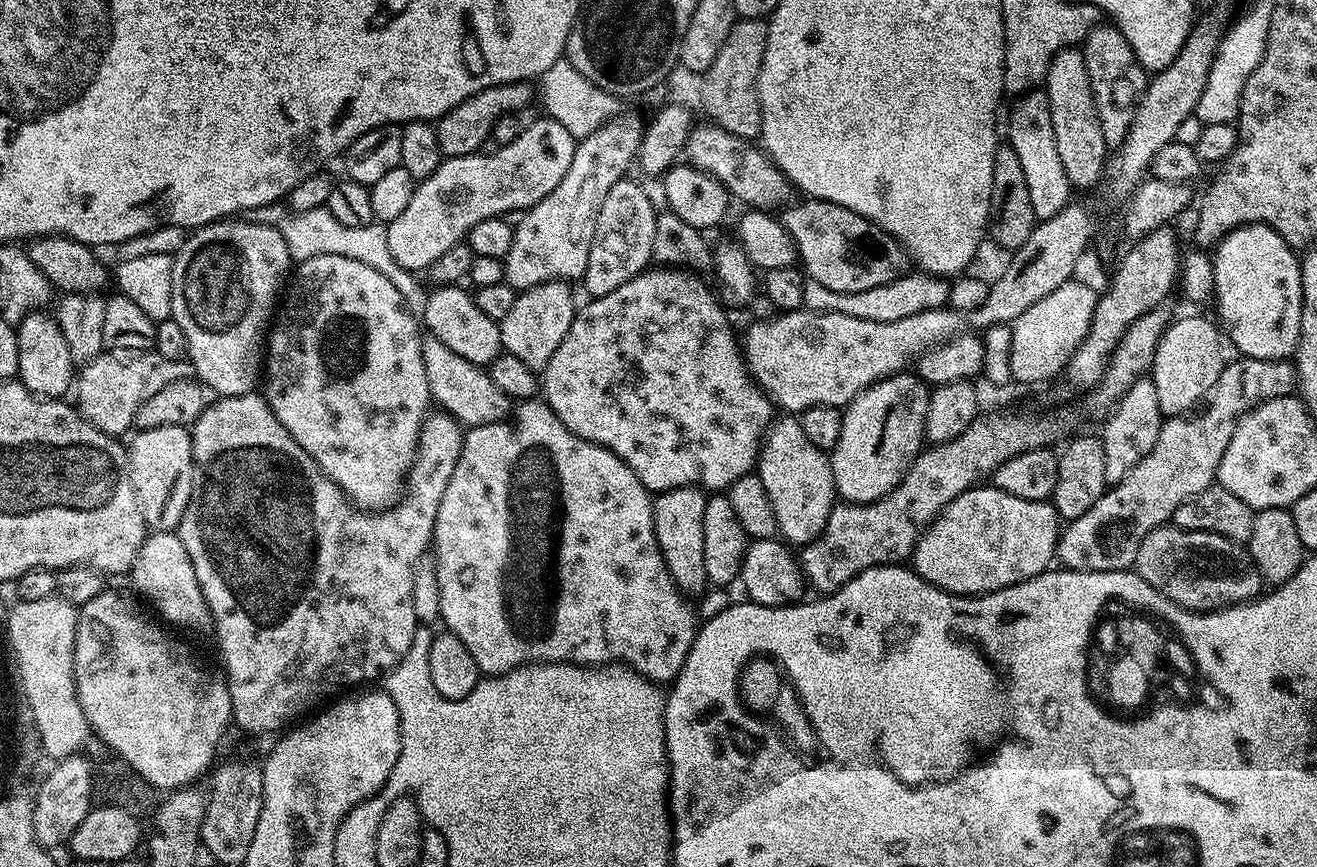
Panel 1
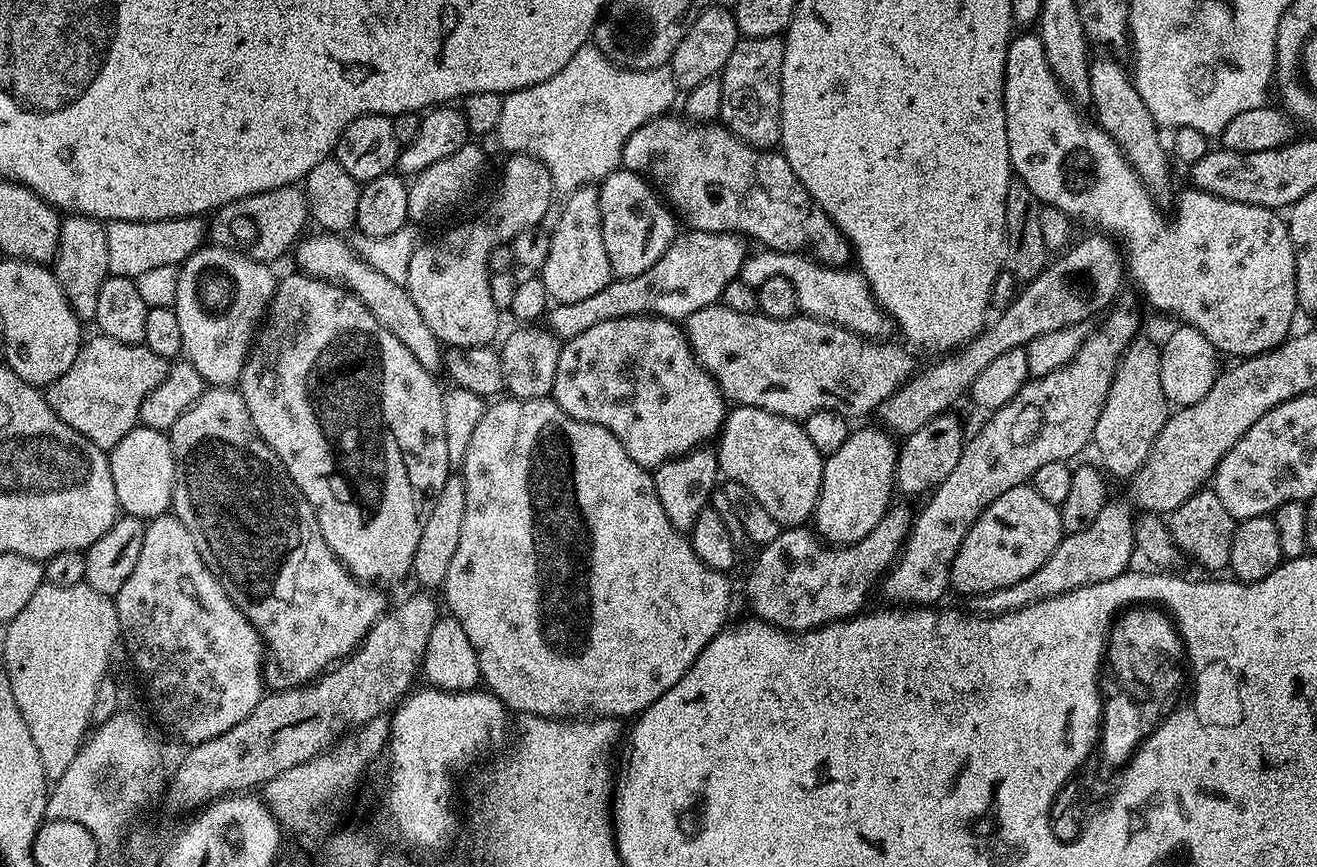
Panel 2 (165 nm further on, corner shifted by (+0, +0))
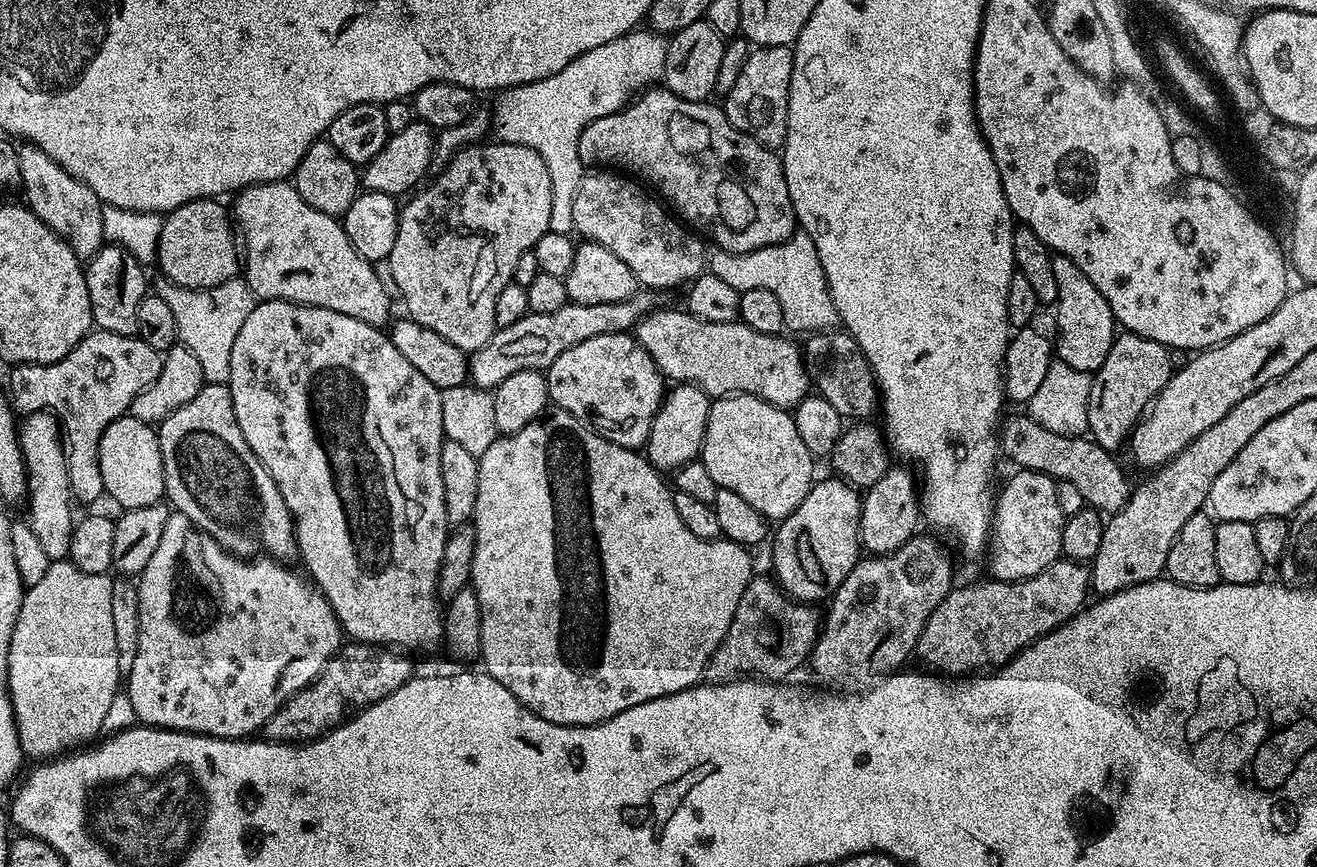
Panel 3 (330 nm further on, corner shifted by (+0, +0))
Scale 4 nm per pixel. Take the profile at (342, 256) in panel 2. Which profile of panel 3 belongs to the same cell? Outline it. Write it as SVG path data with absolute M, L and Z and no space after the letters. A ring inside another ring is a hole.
M275 180L269 184L252 184L249 188L240 189L235 200L236 205L231 205L230 212L234 217L235 227L242 237L242 279L244 283L248 285L249 290L252 291L253 297L255 297L257 301L292 300L295 304L309 304L310 306L318 306L319 308L338 310L342 314L350 314L354 318L358 318L367 324L384 326L384 323L386 323L385 325L389 323L388 307L392 304L391 298L388 297L389 285L387 283L384 285L383 282L380 281L379 274L372 269L375 268L373 261L362 258L362 254L358 254L358 250L354 250L350 238L346 238L343 223L341 223L337 217L327 216L326 214L322 214L322 210L314 210L310 207L302 198L302 194L298 194L295 183Z

